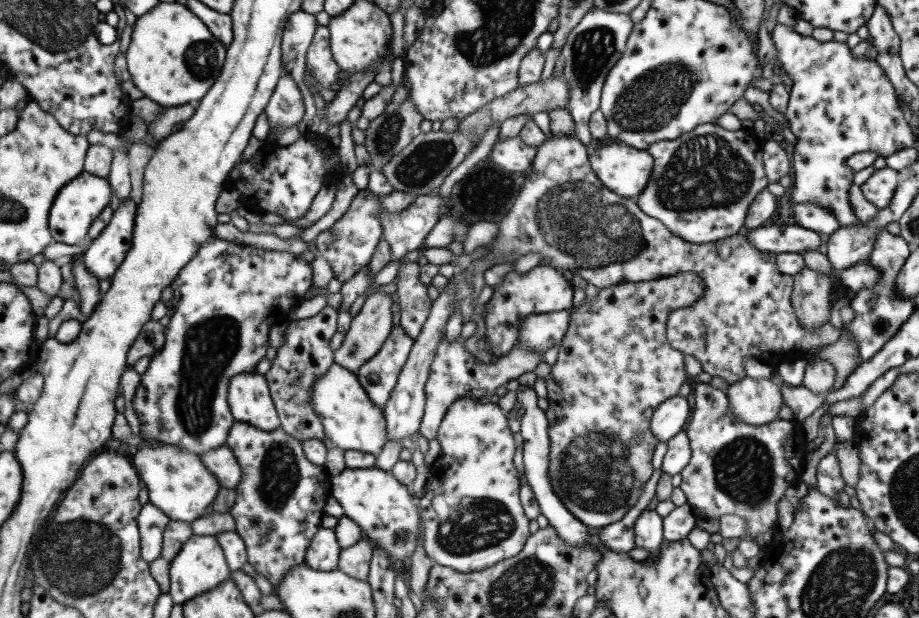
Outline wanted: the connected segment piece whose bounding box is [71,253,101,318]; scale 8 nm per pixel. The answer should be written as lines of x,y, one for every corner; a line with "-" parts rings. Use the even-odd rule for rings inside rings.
85,253
77,255
79,259
73,262
71,271
75,277
75,288
80,295
80,313
88,318
100,304
99,277
88,271
86,262
84,262

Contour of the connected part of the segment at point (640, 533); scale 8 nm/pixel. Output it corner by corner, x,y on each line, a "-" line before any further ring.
643,510
635,520
633,546
651,554
659,550
663,541
661,516
654,510

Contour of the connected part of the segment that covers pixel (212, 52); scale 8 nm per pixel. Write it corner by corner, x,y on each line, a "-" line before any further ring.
163,2
137,18
126,52
132,82
144,97
161,108
200,102
224,66
227,49
188,6

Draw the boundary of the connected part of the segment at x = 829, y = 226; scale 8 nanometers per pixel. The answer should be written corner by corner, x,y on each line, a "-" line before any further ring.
802,202
796,204
793,207
793,212
794,224
819,234
830,235
840,227
835,215
830,210
815,203

